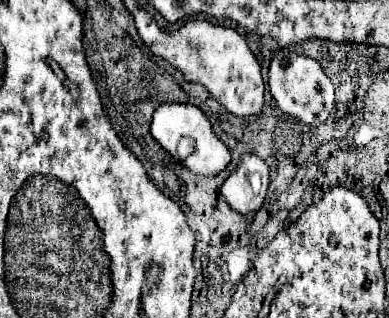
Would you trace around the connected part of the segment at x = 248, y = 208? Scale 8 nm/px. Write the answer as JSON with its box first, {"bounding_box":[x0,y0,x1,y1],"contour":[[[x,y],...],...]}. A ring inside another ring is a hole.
{"bounding_box":[222,154,268,212],"contour":[[[244,154],[236,170],[224,180],[222,196],[236,212],[256,212],[268,190],[268,166],[254,154]]]}

